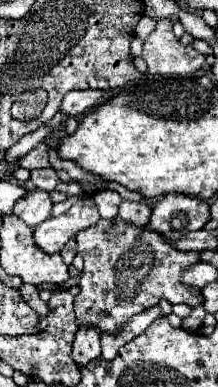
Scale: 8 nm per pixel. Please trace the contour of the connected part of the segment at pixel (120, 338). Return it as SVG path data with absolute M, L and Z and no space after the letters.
M126 324L124 330L122 330L120 334L116 334L116 336L102 334L102 358L104 358L104 360L112 360L112 358L116 358L118 348L124 346L126 342L130 342L132 338L134 338L134 334L132 334L132 330L130 330L128 324Z

